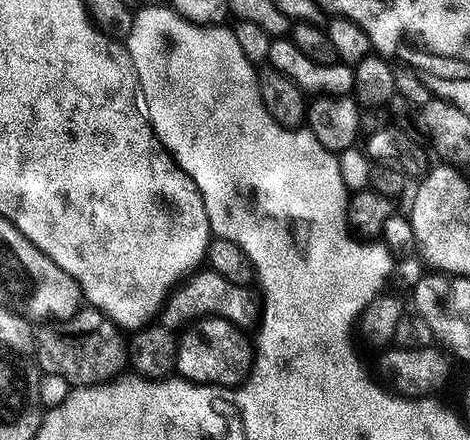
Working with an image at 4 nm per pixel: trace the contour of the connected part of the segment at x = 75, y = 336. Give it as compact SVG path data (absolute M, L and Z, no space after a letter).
M81 308L65 322L44 324L34 338L35 365L45 375L60 378L69 387L102 386L111 382L126 366L126 338L120 327L95 308Z

